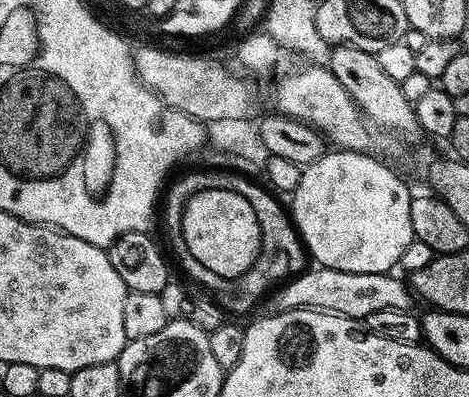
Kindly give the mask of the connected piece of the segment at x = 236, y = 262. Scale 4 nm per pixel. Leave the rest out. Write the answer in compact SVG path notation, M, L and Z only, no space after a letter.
M206 189L194 191L187 196L184 203L184 212L180 215L180 235L184 238L184 247L188 255L200 267L205 267L212 275L220 279L235 281L240 279L260 252L260 230L258 229L258 217L254 217L254 208L250 201L230 189Z

